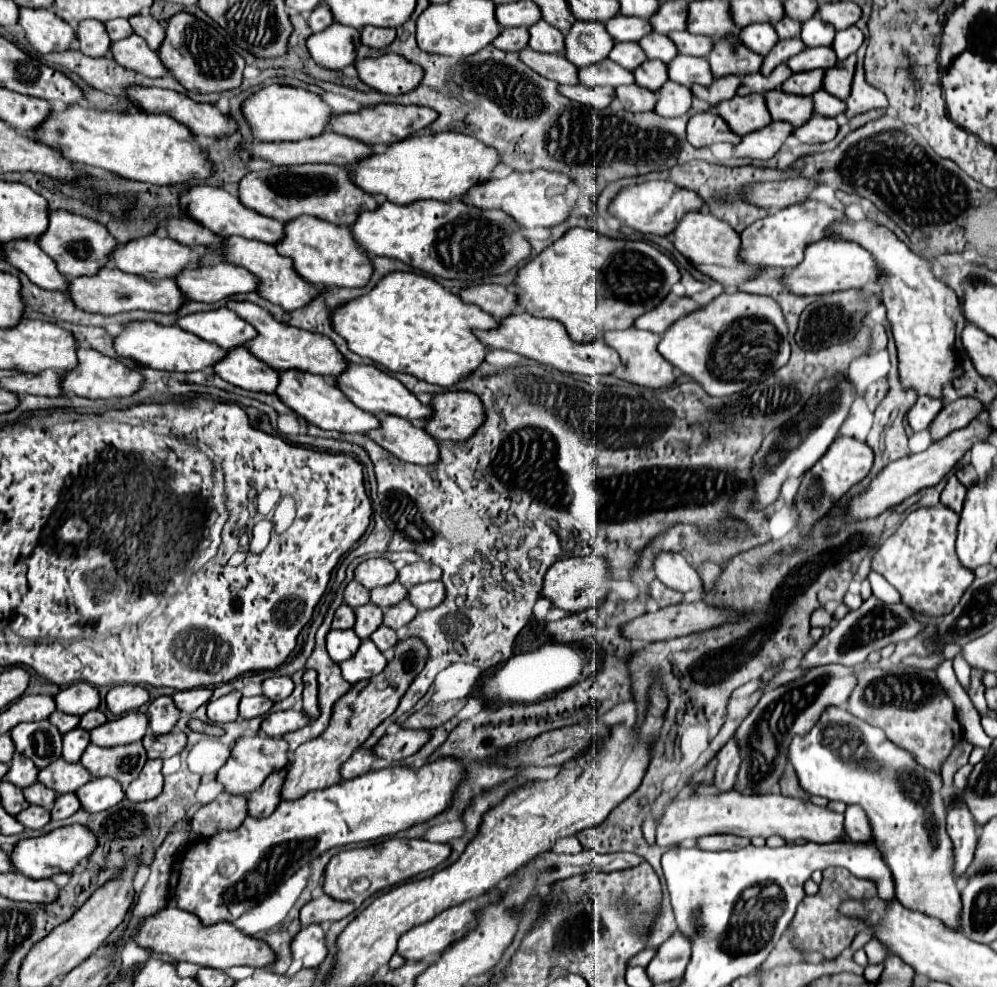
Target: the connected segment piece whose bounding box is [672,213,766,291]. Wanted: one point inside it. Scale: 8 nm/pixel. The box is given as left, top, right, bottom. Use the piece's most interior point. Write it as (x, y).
(711, 245)

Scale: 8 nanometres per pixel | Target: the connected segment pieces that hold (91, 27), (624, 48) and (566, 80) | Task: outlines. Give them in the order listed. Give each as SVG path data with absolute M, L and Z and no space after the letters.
M82 21L78 27L78 47L90 57L104 57L110 51L110 37L102 21Z
M616 43L614 51L610 53L610 59L614 63L618 63L620 67L634 71L636 67L640 67L648 57L642 51L642 47L638 43Z
M520 51L520 59L528 63L530 69L542 73L560 85L578 85L578 67L574 67L564 55L538 55L538 51Z

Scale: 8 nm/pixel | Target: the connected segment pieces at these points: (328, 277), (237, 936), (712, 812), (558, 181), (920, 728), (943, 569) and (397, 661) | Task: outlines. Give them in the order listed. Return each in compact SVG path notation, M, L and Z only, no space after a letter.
M302 215L302 219L296 219L294 223L286 223L286 239L282 239L276 249L280 255L294 259L294 267L304 279L310 279L310 283L324 287L364 287L374 271L370 257L356 243L350 227L334 227L332 223L326 223L322 219L306 219L306 215Z
M166 905L158 915L144 919L144 923L136 929L136 935L130 941L148 947L154 953L168 953L176 961L190 961L214 969L228 969L228 967L258 969L258 967L268 967L276 959L276 953L270 949L266 941L242 933L228 921L204 925L194 913L182 911L174 905Z
M738 791L728 793L714 793L708 797L700 795L688 795L678 797L664 809L664 817L658 821L656 831L656 843L660 847L690 843L702 835L714 835L714 833L732 833L740 837L764 837L780 835L786 841L806 839L814 843L838 843L846 839L844 831L844 815L828 809L818 807L812 801L786 797L780 793L768 793L768 795L740 795Z
M538 169L528 173L514 171L504 179L492 179L480 183L478 187L474 187L474 191L470 191L470 195L464 195L462 201L472 203L478 209L502 209L510 217L514 217L522 227L532 229L532 227L554 227L564 223L574 211L578 195L580 189L570 177L562 173Z
M864 667L856 673L856 687L848 699L848 711L854 717L880 727L892 743L914 753L922 767L940 773L940 765L962 739L962 729L954 705L950 705L950 699L938 687L936 671L916 667L894 667L884 671Z
M942 503L938 507L920 507L874 551L872 569L884 575L900 593L902 603L920 615L950 613L974 581L974 575L958 563L955 550L958 523L959 516Z
M416 639L398 641L398 647L394 647L394 659L386 665L386 669L376 677L356 683L352 687L352 691L346 693L334 705L334 715L330 719L330 727L318 739L314 739L310 743L302 743L302 747L298 747L298 751L294 751L294 761L288 765L288 771L278 771L278 775L270 775L270 779L266 779L266 783L258 791L250 793L248 815L250 817L272 815L280 803L280 799L278 799L280 789L282 789L280 797L284 801L290 801L290 799L300 799L308 791L324 789L324 787L340 783L342 781L342 775L340 775L342 763L346 759L350 759L350 755L370 737L370 733L386 717L390 717L396 711L400 697L406 693L406 687L410 685L410 679L414 679L416 671L422 671L424 661L426 661L426 647L422 647L422 643L418 643Z

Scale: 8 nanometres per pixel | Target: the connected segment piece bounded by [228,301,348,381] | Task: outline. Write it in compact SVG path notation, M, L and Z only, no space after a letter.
M230 301L228 309L232 309L238 317L248 321L258 331L258 339L252 339L248 343L248 349L250 349L252 355L258 355L258 359L262 359L264 363L268 363L276 371L298 369L298 371L306 371L306 373L312 373L312 375L330 377L332 381L336 381L346 371L348 361L336 349L332 339L328 339L326 335L318 335L318 333L312 333L312 331L304 331L304 329L286 325L286 323L280 323L266 309L254 305L254 303L248 303L248 301L240 301L240 303Z

